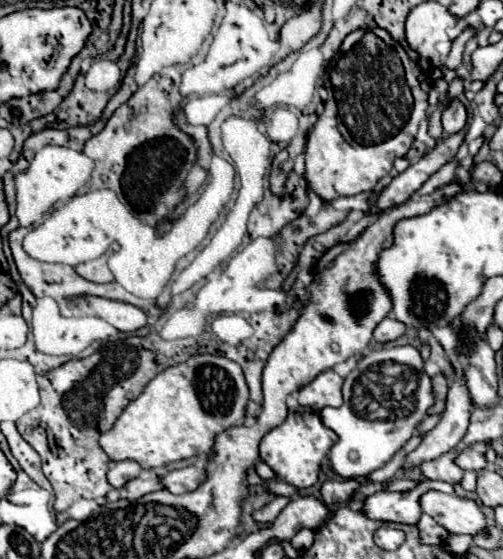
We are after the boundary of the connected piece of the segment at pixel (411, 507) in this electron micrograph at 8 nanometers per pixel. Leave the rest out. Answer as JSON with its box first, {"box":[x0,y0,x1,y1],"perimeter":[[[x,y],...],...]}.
{"box":[361,480,455,524],"perimeter":[[[423,480],[417,488],[409,492],[375,492],[373,496],[365,498],[361,512],[369,520],[381,520],[381,522],[399,522],[399,524],[417,524],[421,516],[419,508],[419,496],[427,490],[439,490],[445,494],[455,494],[453,486],[447,482],[437,480]]]}

